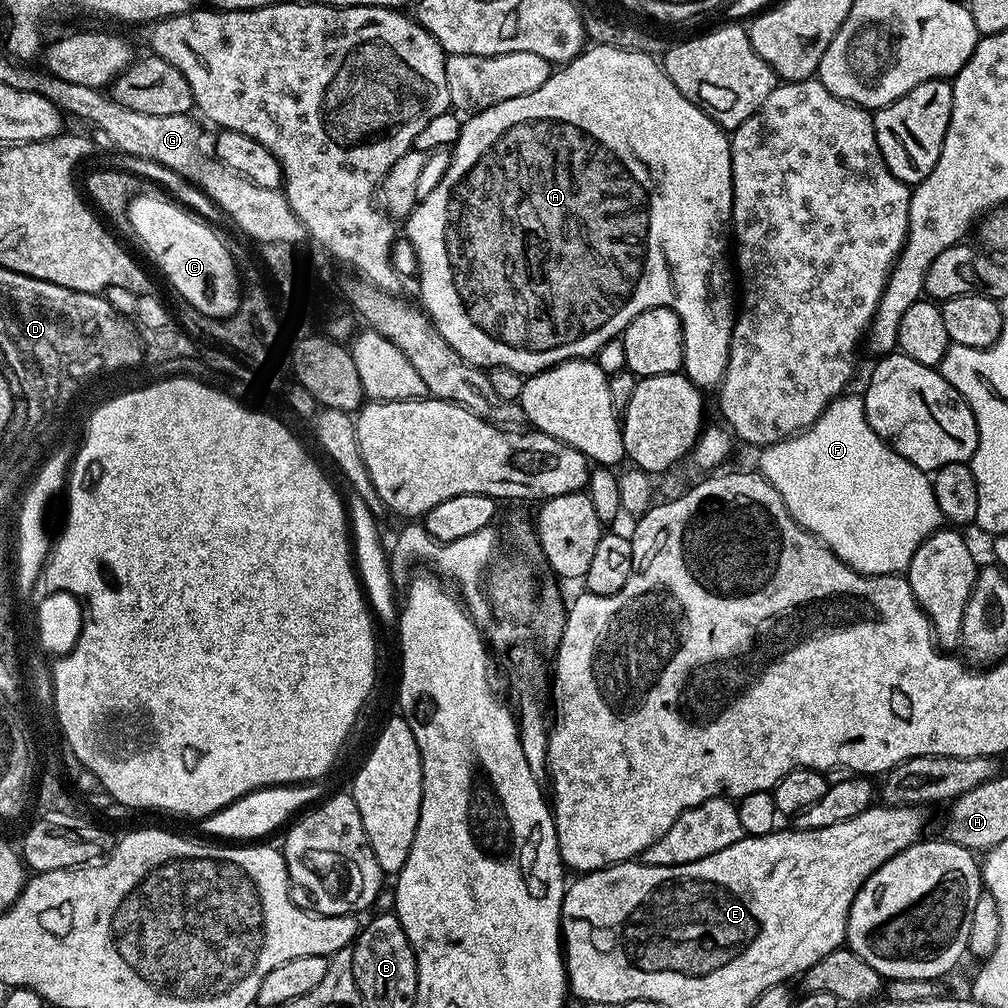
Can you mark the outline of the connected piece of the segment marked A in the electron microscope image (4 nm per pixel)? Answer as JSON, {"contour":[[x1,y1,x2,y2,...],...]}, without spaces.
{"contour":[[595,44,585,47,584,51,574,59,567,61,561,70,553,71,538,90,530,94,522,94,518,98,506,98,506,102,498,102,489,108,483,108,478,113,469,115,461,123,460,133,455,144,451,145,450,153,452,157,448,160,448,165,444,168,444,173,440,176,440,181,429,190,423,193,422,199,412,209,412,213,406,218,408,224,408,240,412,243,412,252,416,255,416,264,420,267,420,300,424,312,431,317,432,325,441,332,442,338,446,340,458,352,458,354,468,364,473,364,479,369,491,370,493,368,509,368,521,374,531,374,533,372,545,372,548,368,554,367,567,360,583,360,595,357,596,351,608,340,615,340,623,333,628,324,637,316,651,308,673,308,680,316,680,324,684,328,684,367,689,380,692,380,697,388,707,390,715,389,719,385,720,379,724,376,726,362,730,354,730,338,732,328,736,324,738,315,738,292,732,289,734,284,734,272,730,267,730,256,720,252,720,235,732,222,732,142,729,133,718,125,704,113,700,105,690,102,670,82,670,78,664,73,663,67,658,63,655,55,648,55,644,52,633,52,626,48,615,48,614,46]]}

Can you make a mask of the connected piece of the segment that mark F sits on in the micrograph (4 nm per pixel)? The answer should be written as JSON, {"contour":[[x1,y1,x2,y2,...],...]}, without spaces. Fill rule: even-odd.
{"contour":[[845,394,836,397,822,415,803,432,798,432,795,436,787,436,776,444,767,445,761,452,764,453,760,456,758,471,761,476,767,478,770,486,774,486,774,490,778,490,786,510,790,510,792,517,807,532,814,534,839,560,846,562,846,566,850,566,856,572,861,572,867,576,894,576,907,573,910,558,914,558,914,550,918,550,918,546,922,546,922,542,931,532,937,531,941,527,942,517,938,510,938,502,934,502,934,490,929,473,910,462,906,462,906,458,899,456,887,440,883,440,878,434,874,434,874,430,866,418,863,399,859,395]]}

